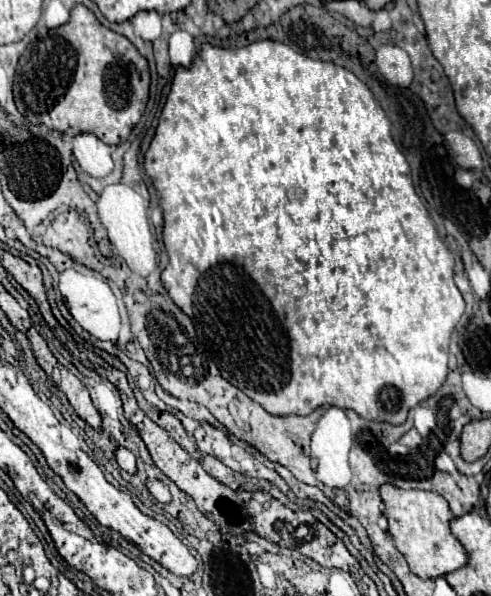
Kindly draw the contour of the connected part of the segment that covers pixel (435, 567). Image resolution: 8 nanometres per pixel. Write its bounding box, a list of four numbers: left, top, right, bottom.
[380,485,468,579]

